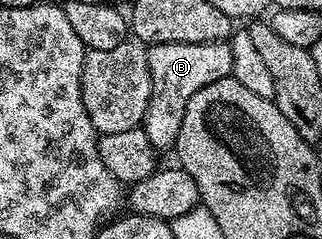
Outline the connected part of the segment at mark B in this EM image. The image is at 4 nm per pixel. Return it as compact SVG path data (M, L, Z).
M224 41L215 43L163 43L148 46L151 87L143 128L157 151L172 150L179 139L179 127L187 107L187 99L207 83L230 76L233 72L231 47Z

